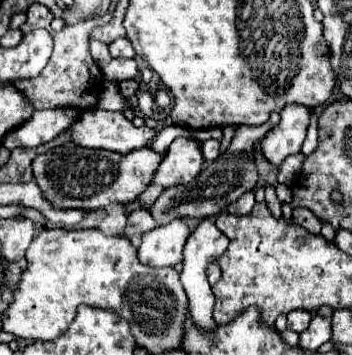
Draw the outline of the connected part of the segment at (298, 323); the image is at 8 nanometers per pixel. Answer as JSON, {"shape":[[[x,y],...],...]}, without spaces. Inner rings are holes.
{"shape":[[[292,310],[288,314],[288,328],[294,330],[296,334],[302,334],[308,328],[310,320],[312,320],[310,312],[306,312],[306,310]]]}

